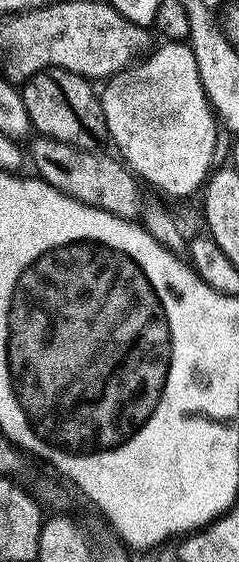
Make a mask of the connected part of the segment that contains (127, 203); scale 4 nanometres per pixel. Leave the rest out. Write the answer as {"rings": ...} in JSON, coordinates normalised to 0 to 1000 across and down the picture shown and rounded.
{"rings":[[[184,242],[142,244],[121,256],[113,281],[126,290],[138,286],[138,295],[155,301],[142,302],[151,315],[234,335],[247,343],[431,377],[464,377],[502,388],[556,391],[594,379],[594,333],[556,304],[502,279],[469,272],[439,274],[444,270],[423,267],[335,267],[297,256],[264,256],[247,249]]]}

